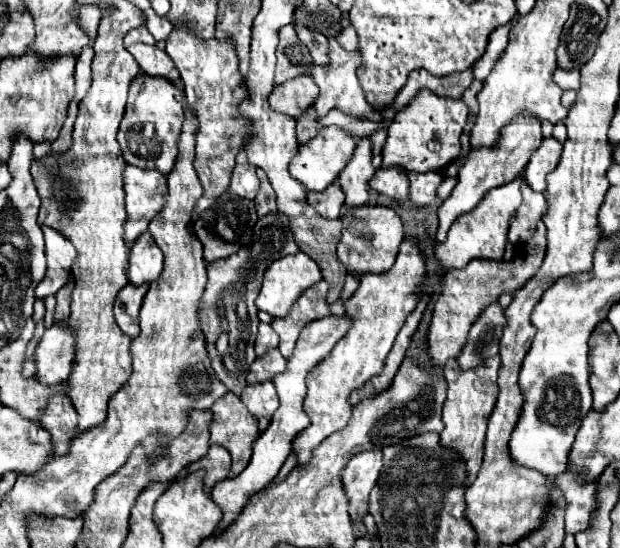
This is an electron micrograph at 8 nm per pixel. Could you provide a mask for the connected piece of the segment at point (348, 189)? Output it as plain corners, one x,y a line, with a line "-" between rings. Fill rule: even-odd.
359,138
351,162
339,174
339,184
345,194
345,208
359,208
367,204
369,178
373,178
373,174
375,174
375,168
371,166
369,140

